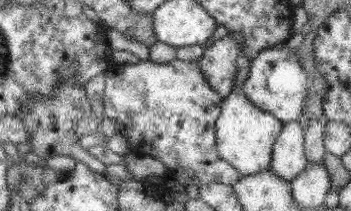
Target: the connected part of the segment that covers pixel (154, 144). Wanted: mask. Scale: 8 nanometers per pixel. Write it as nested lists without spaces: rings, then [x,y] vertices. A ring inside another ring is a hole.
[[[175,58],[168,64],[148,59],[137,64],[113,64],[105,72],[103,92],[104,117],[114,119],[121,129],[121,135],[129,139],[131,151],[135,155],[150,155],[161,161],[167,168],[167,178],[183,185],[203,186],[221,183],[233,186],[240,179],[237,169],[221,160],[217,152],[216,121],[221,113],[223,98],[208,87],[197,61],[184,61]]]

